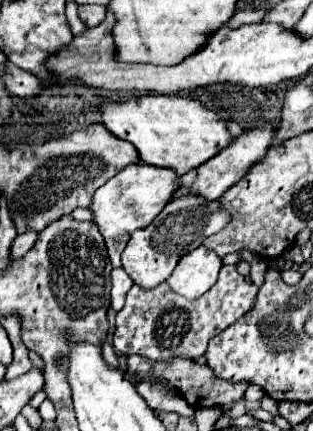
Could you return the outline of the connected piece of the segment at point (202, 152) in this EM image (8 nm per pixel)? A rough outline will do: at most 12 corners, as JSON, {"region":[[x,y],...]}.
{"region":[[100,98],[140,160],[186,174],[232,140],[202,102]]}

